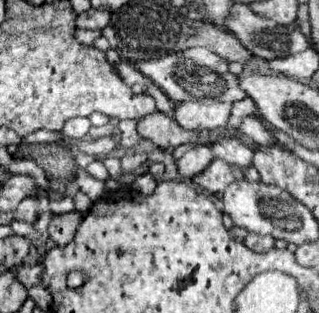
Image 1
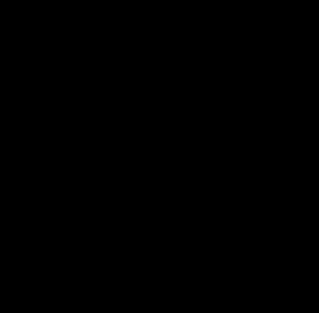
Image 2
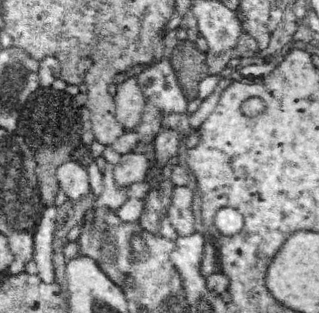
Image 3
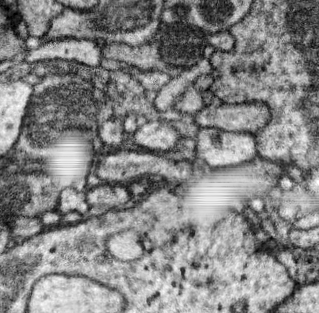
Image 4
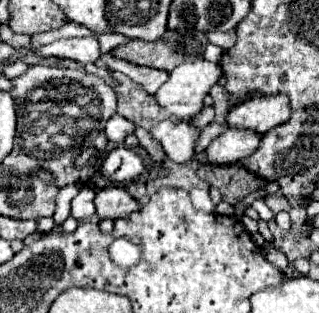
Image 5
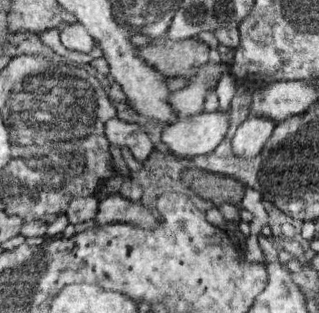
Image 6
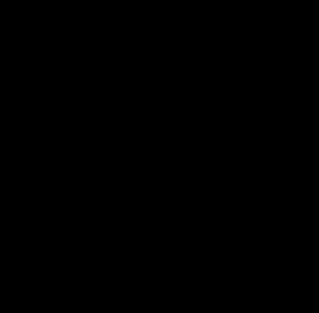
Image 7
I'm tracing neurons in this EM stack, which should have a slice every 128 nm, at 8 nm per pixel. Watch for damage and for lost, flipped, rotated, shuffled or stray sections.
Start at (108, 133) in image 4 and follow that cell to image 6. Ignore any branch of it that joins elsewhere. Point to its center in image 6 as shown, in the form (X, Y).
(119, 133)

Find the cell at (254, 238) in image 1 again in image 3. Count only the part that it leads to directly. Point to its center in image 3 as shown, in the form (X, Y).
(219, 282)

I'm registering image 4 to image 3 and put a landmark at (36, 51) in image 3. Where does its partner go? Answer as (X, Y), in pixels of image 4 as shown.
(237, 19)

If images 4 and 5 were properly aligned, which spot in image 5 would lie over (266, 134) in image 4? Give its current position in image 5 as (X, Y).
(265, 132)

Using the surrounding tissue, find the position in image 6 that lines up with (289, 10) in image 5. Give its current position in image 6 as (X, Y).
(288, 11)

